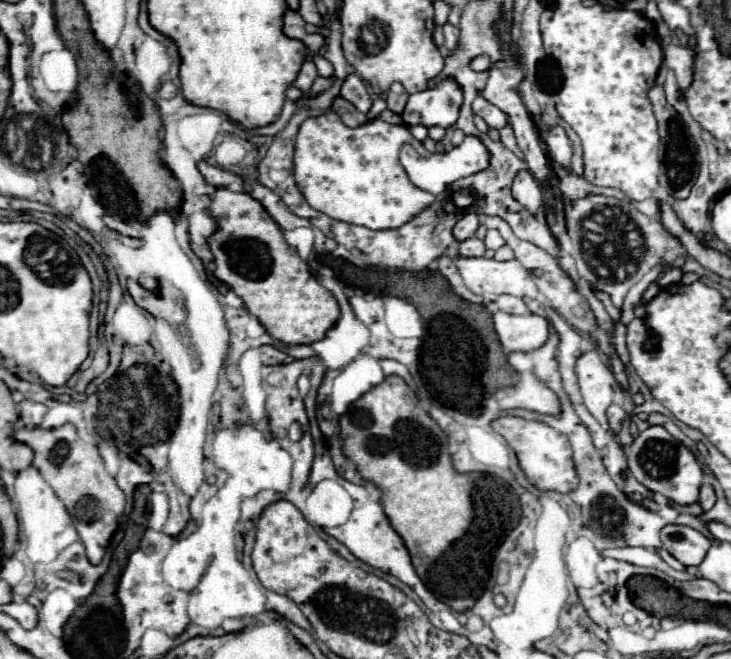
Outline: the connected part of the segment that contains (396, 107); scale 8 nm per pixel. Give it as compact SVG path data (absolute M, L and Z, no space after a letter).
M393 83L385 99L387 99L387 107L389 107L391 111L401 113L403 107L405 107L405 103L407 103L407 99L409 99L409 93L405 91L405 87L403 87L401 83Z

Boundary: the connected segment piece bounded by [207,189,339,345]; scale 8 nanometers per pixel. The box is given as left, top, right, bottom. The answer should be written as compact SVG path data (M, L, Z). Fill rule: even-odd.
M217 189L211 195L211 205L207 211L215 221L215 231L207 241L209 251L213 255L213 263L215 263L215 271L213 271L215 277L223 281L225 285L229 285L243 299L247 311L255 315L259 323L265 327L265 331L273 335L275 339L287 345L313 343L313 341L323 339L327 329L331 329L339 317L337 299L323 283L319 283L309 273L309 265L297 255L297 251L291 245L287 245L281 227L273 221L267 209L249 193Z

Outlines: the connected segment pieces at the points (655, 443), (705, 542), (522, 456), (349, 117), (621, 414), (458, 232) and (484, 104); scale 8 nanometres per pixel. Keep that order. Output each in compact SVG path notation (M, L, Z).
M647 427L645 431L641 431L633 445L625 451L625 455L633 477L649 491L661 493L679 505L689 505L697 501L703 481L701 465L695 461L695 455L677 439L673 439L663 427Z
M685 525L663 527L661 541L663 547L683 565L699 565L711 547L711 539Z
M503 415L491 423L493 431L505 437L509 447L515 451L517 461L525 477L539 489L539 491L557 491L557 493L571 493L579 485L579 475L573 461L573 449L569 445L567 435L551 429L547 423L531 421L515 415Z
M335 97L333 101L333 111L339 113L341 121L347 125L347 127L357 127L357 125L363 125L367 121L365 113L361 113L357 107L353 107L349 101L345 101L343 97Z
M611 405L611 407L607 409L609 431L611 431L613 435L619 435L619 431L621 431L621 427L623 427L625 417L627 417L627 413L625 413L625 411L623 411L623 407L619 407L619 405Z
M471 213L471 215L465 215L463 219L457 221L457 225L455 225L455 229L453 229L453 237L455 237L457 241L465 241L465 239L469 239L469 237L475 235L477 227L479 227L477 217L475 217L473 213Z
M477 95L477 99L473 101L473 113L479 115L481 119L485 119L485 123L491 129L501 129L507 123L507 115L501 109L497 109L495 105L491 105L489 101L485 101L481 95Z

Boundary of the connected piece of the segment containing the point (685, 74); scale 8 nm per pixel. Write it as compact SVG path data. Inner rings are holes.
M669 43L663 51L665 65L675 71L679 87L685 91L693 79L693 51L689 47L681 47L677 43Z

